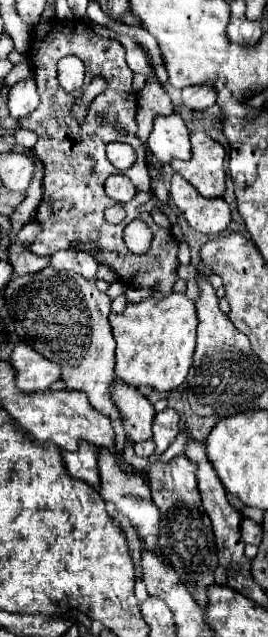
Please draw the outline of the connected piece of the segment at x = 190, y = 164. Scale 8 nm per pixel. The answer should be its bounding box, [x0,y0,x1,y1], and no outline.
[170,132,226,198]

